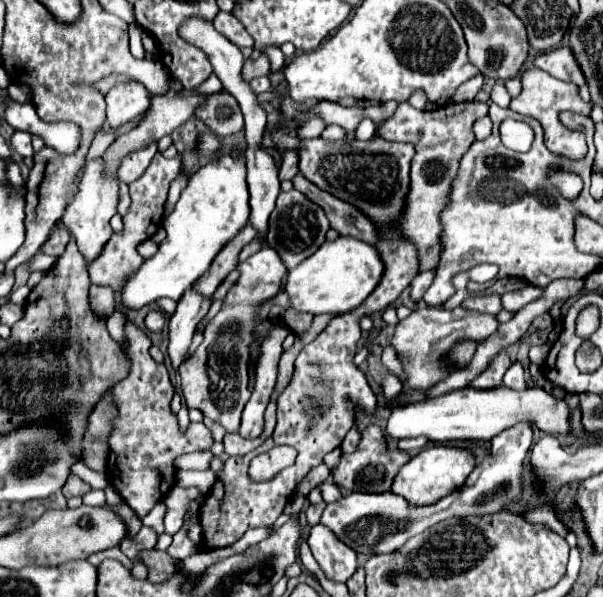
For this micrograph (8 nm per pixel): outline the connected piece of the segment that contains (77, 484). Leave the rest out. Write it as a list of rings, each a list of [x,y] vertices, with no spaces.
[[[71,475],[63,487],[63,495],[69,499],[69,497],[75,497],[75,495],[85,495],[91,491],[91,485],[87,485],[83,479],[79,479],[77,475]]]

